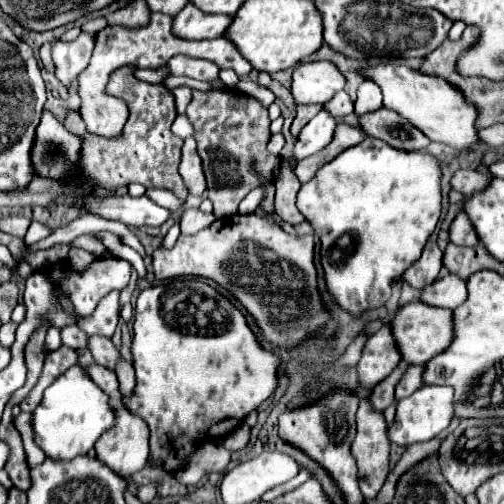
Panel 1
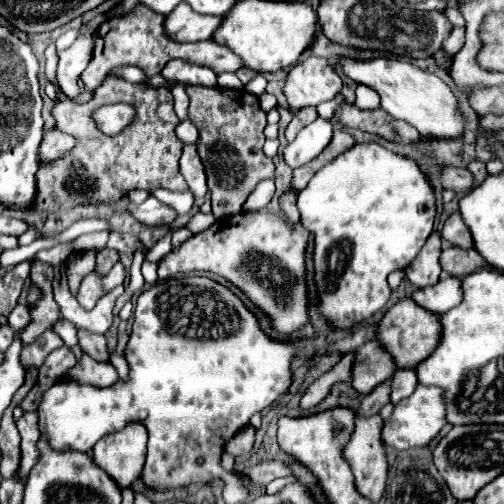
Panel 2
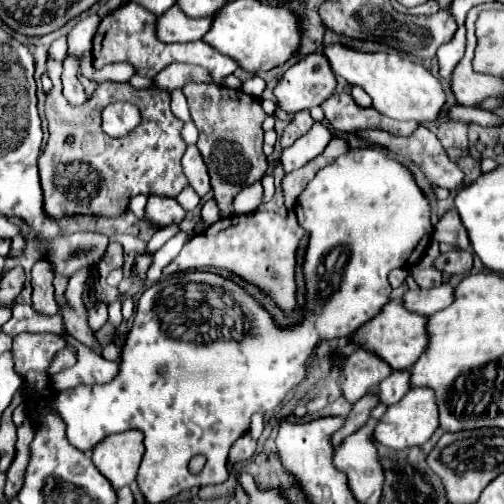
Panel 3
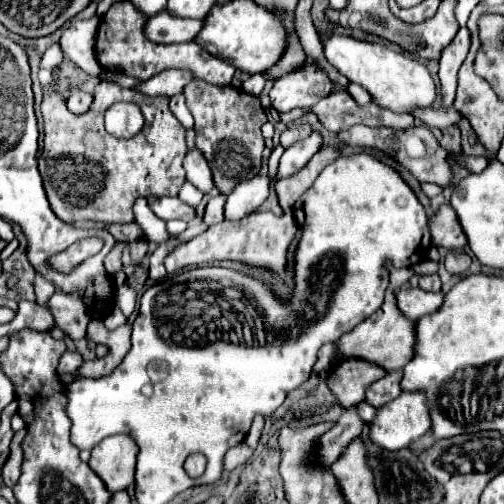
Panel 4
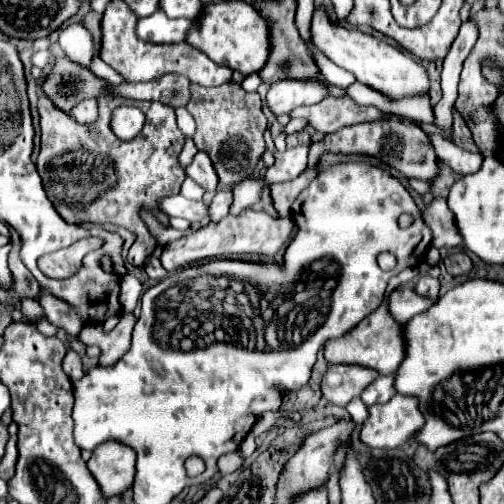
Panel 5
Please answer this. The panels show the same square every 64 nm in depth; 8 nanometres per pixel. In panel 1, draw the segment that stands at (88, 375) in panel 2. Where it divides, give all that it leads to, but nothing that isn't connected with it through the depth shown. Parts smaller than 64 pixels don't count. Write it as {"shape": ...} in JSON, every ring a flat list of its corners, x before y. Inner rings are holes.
{"shape":[[98,364,88,366,86,372,110,396,110,404,112,404,114,416,116,416,114,428,108,428,104,432,104,436,98,438,98,442,96,442,96,454,112,470,120,472,122,476,132,476,134,472,138,472,138,470,144,468,144,464,148,460,148,454,150,454,150,448,148,448,148,426,146,426,146,422,140,416,136,416,136,414,132,414,132,412,126,410,126,406,122,402,122,394,118,390,118,380,116,380,114,372,108,372,108,368,100,368]]}

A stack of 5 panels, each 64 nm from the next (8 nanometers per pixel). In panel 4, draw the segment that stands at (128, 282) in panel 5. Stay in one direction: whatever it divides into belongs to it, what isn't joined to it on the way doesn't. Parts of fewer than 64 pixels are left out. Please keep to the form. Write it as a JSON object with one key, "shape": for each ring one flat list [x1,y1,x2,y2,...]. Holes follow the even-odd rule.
{"shape":[[122,284,120,288,116,288,114,302,120,306,120,310,124,312,124,316,128,318,134,312,134,308,136,308,136,292,130,286]]}

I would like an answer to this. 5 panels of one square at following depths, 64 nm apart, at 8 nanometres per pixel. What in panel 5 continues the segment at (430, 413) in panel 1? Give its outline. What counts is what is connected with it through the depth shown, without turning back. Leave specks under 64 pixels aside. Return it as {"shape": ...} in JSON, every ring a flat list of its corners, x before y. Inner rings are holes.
{"shape":[[396,394,386,404,370,406,370,416,360,428,360,438,370,448,398,448,424,426,416,396]]}

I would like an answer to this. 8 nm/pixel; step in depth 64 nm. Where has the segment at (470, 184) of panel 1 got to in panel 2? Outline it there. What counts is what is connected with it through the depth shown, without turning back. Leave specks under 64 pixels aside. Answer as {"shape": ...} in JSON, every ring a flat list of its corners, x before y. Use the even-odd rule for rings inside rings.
{"shape":[[444,168,442,184,444,184,444,188,466,194,474,184,474,176,466,168]]}

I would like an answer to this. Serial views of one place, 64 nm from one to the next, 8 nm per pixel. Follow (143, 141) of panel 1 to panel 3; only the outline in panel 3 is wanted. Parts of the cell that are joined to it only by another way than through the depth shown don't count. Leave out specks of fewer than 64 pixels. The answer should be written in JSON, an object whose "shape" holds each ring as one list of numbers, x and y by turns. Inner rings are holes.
{"shape":[[48,58,48,76,54,84,46,98,50,138,38,158,44,212,52,218,60,218,64,214,118,216,128,208,130,198,136,194,180,194,188,186,188,180,180,168,180,156,186,148,180,136,184,122,170,112,170,92,136,90,126,82,102,82,82,106,72,106,60,88,60,66,60,62],[118,100,136,104,142,122,130,134,110,138,100,128,100,112,110,102],[68,136,74,136,74,144,66,144]]}

